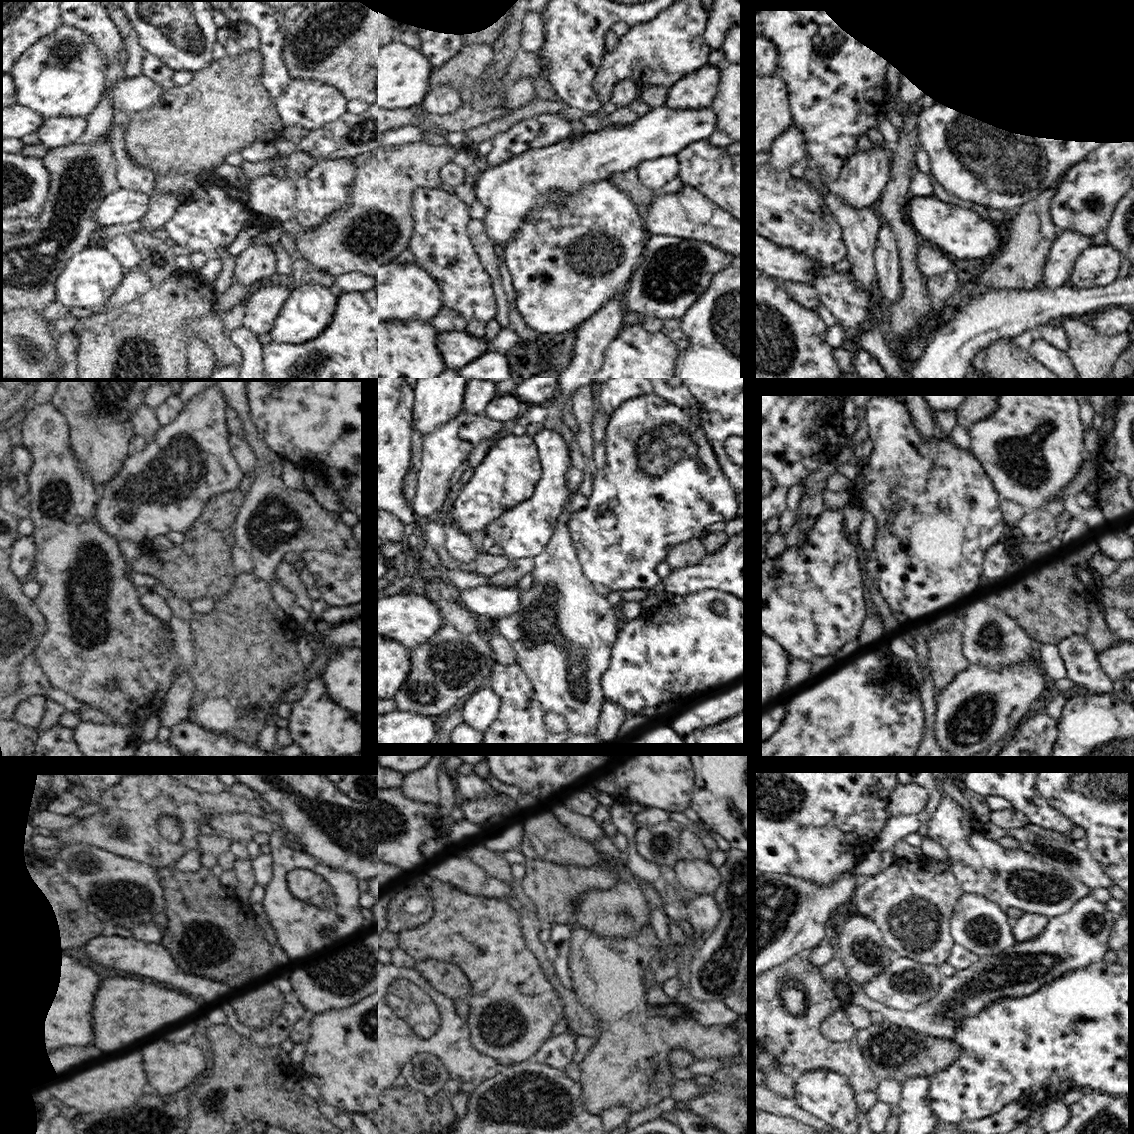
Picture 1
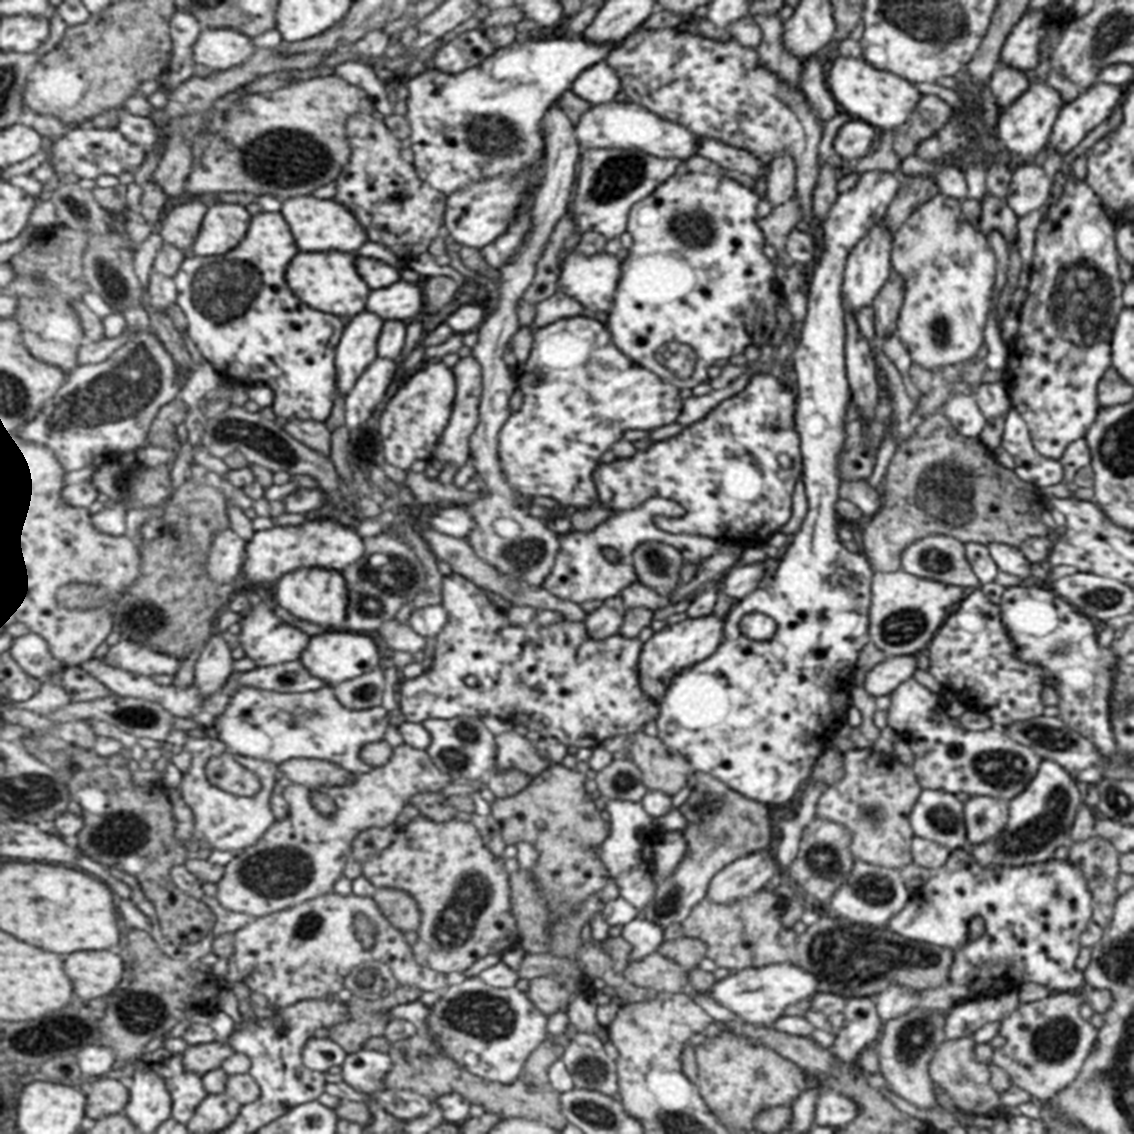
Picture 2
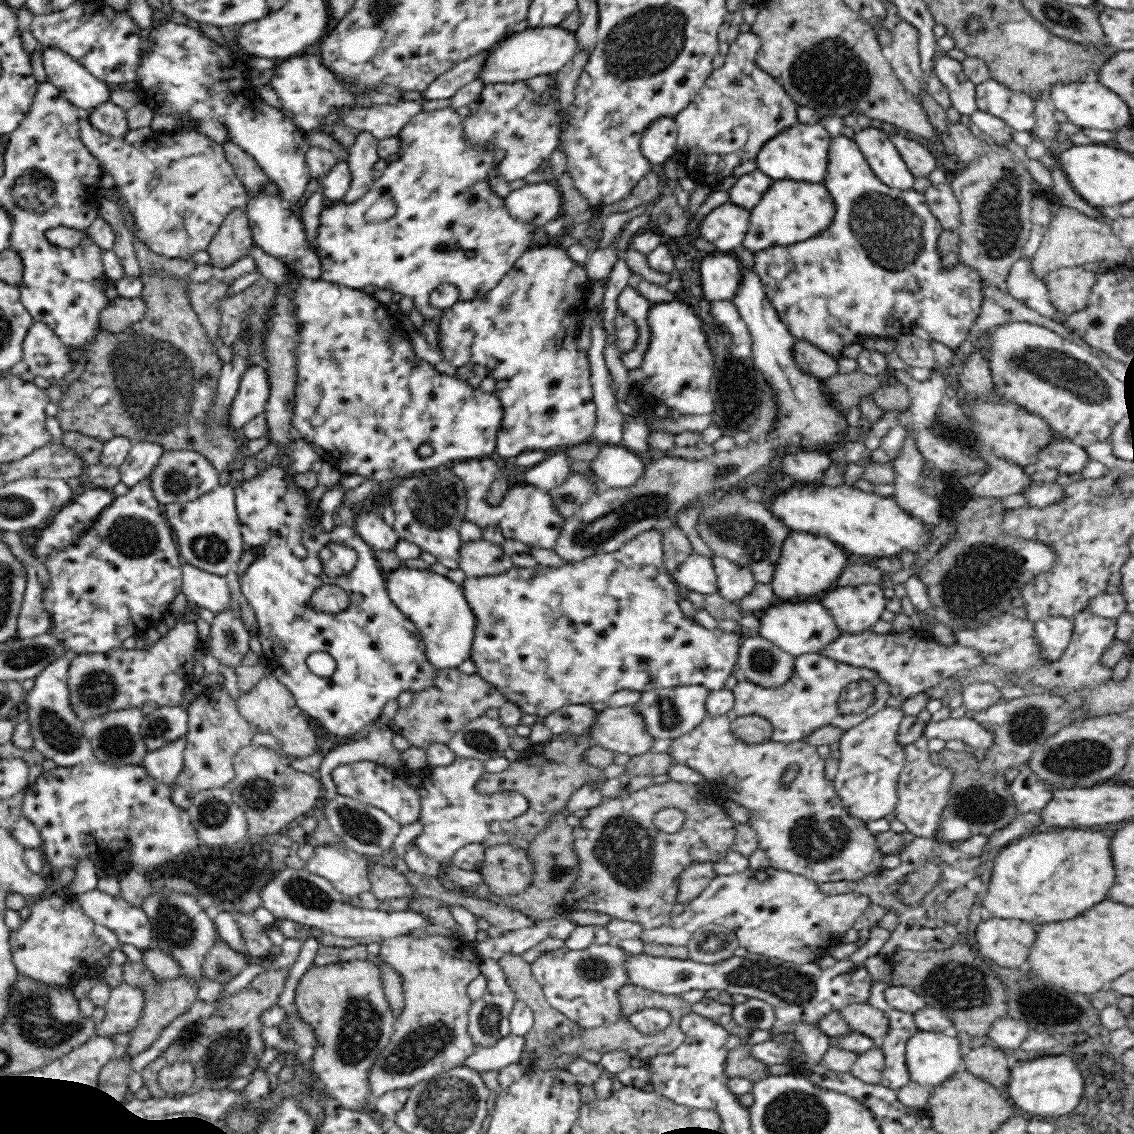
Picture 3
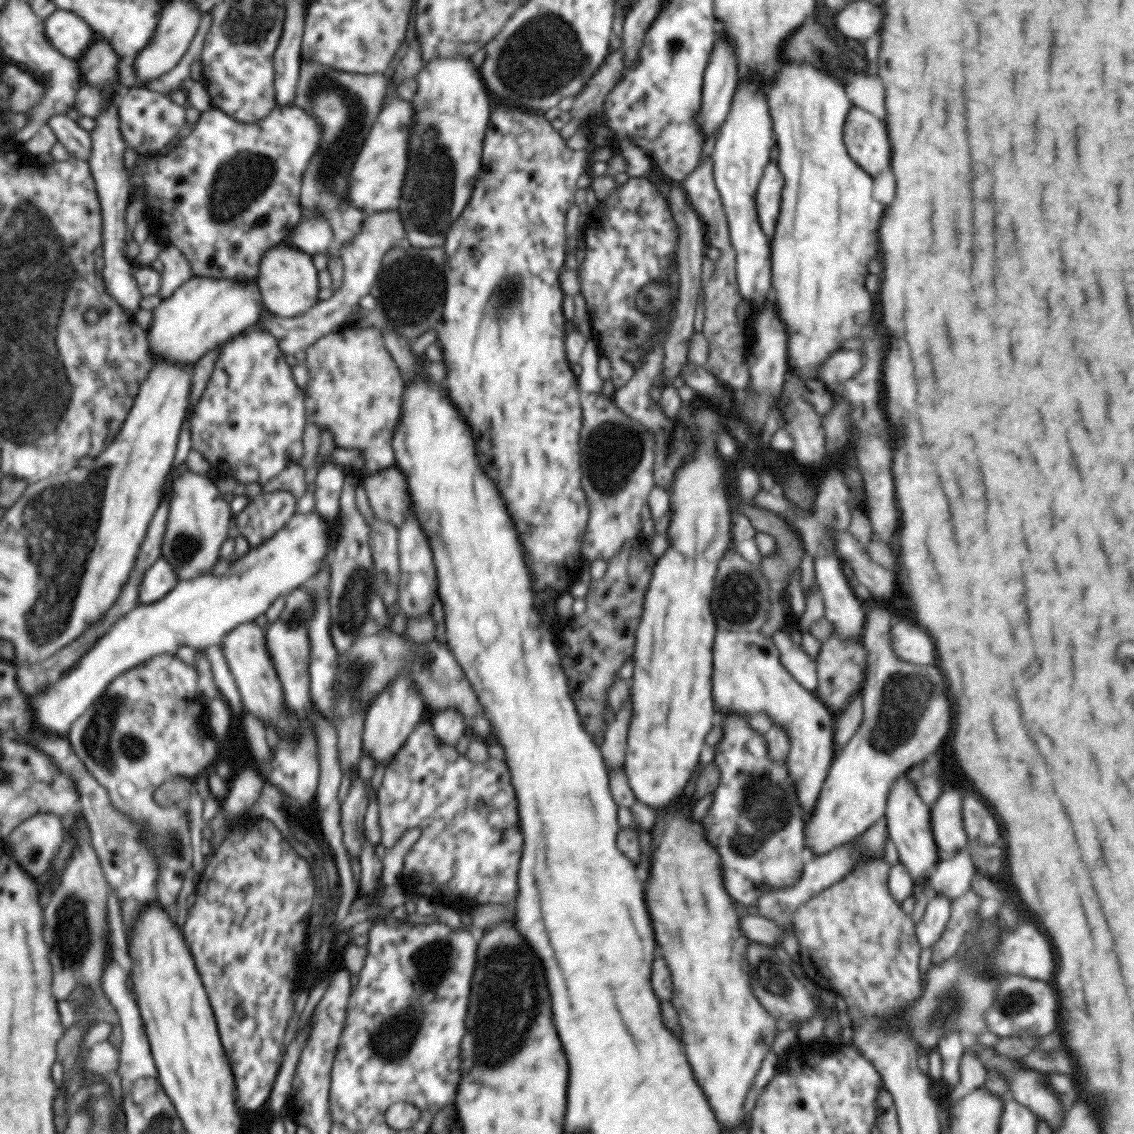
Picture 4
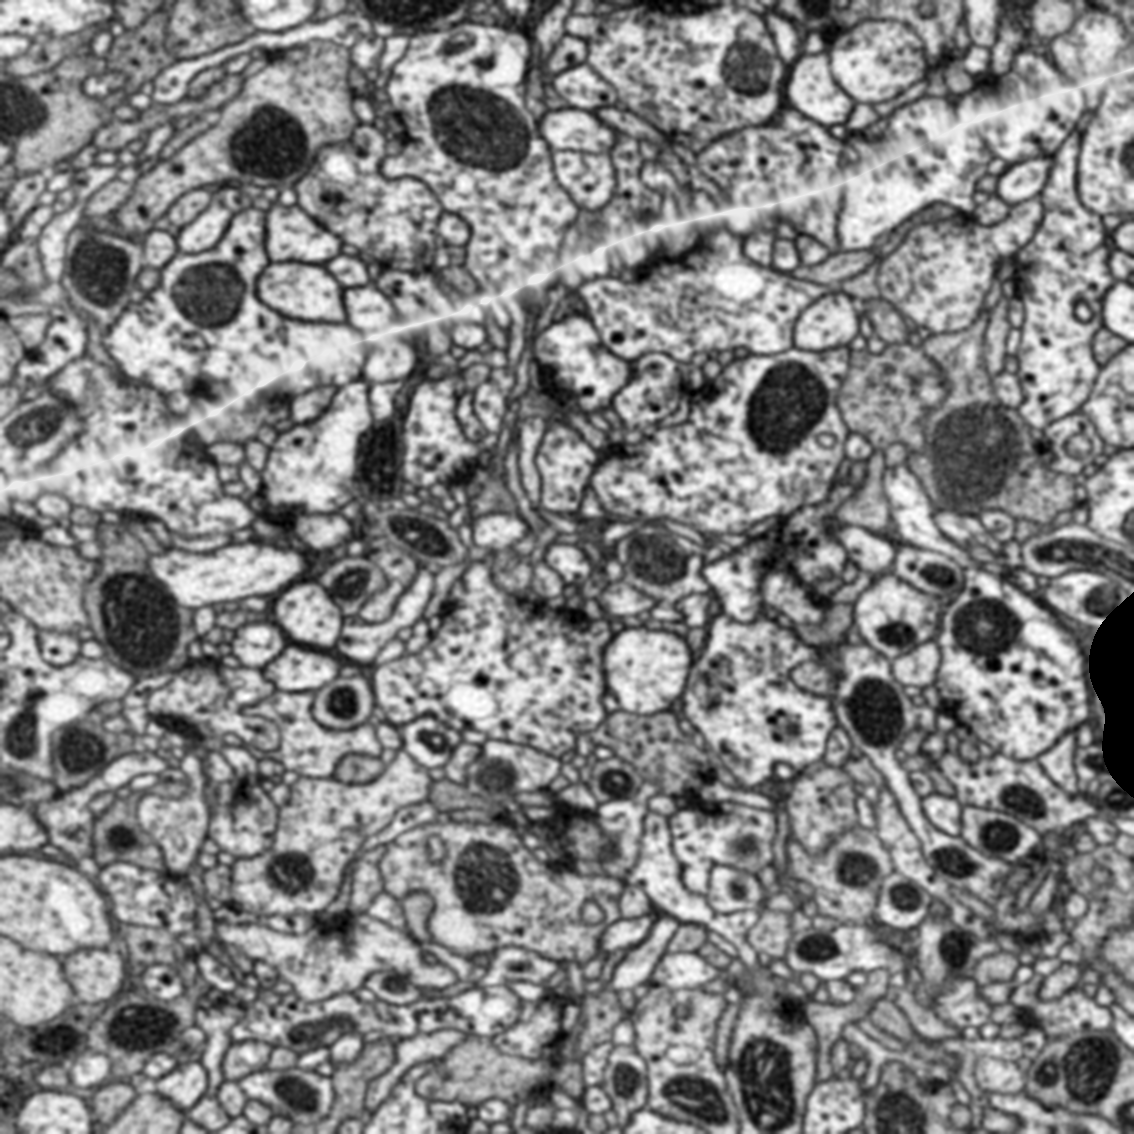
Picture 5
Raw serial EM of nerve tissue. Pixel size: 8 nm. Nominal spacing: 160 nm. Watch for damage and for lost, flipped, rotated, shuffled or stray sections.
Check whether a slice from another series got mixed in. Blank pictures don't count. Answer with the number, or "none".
4

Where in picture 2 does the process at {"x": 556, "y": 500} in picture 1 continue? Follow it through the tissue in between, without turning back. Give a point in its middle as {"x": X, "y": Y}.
{"x": 455, "y": 449}

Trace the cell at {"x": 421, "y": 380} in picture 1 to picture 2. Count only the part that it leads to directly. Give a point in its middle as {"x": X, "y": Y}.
{"x": 359, "y": 349}

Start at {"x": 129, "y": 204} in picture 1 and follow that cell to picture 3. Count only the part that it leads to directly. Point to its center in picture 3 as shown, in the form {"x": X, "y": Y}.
{"x": 1087, "y": 105}

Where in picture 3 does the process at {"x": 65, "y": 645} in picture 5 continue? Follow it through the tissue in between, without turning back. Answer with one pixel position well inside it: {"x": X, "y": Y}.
{"x": 1053, "y": 633}

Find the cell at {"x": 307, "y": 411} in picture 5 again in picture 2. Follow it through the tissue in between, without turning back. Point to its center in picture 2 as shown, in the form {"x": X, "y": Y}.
{"x": 314, "y": 434}

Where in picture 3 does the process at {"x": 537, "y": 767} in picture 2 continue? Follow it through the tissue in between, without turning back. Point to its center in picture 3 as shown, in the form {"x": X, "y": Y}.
{"x": 619, "y": 730}

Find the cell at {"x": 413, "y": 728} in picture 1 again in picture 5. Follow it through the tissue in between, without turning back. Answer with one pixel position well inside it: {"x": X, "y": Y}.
{"x": 296, "y": 671}

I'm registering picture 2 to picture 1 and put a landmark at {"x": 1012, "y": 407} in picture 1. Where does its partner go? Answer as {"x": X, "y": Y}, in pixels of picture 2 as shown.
{"x": 933, "y": 280}

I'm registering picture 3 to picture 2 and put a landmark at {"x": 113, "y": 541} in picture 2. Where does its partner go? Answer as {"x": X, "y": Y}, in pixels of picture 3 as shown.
{"x": 1023, "y": 500}

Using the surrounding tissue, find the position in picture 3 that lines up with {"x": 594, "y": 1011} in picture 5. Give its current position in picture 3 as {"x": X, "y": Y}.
{"x": 518, "y": 960}

